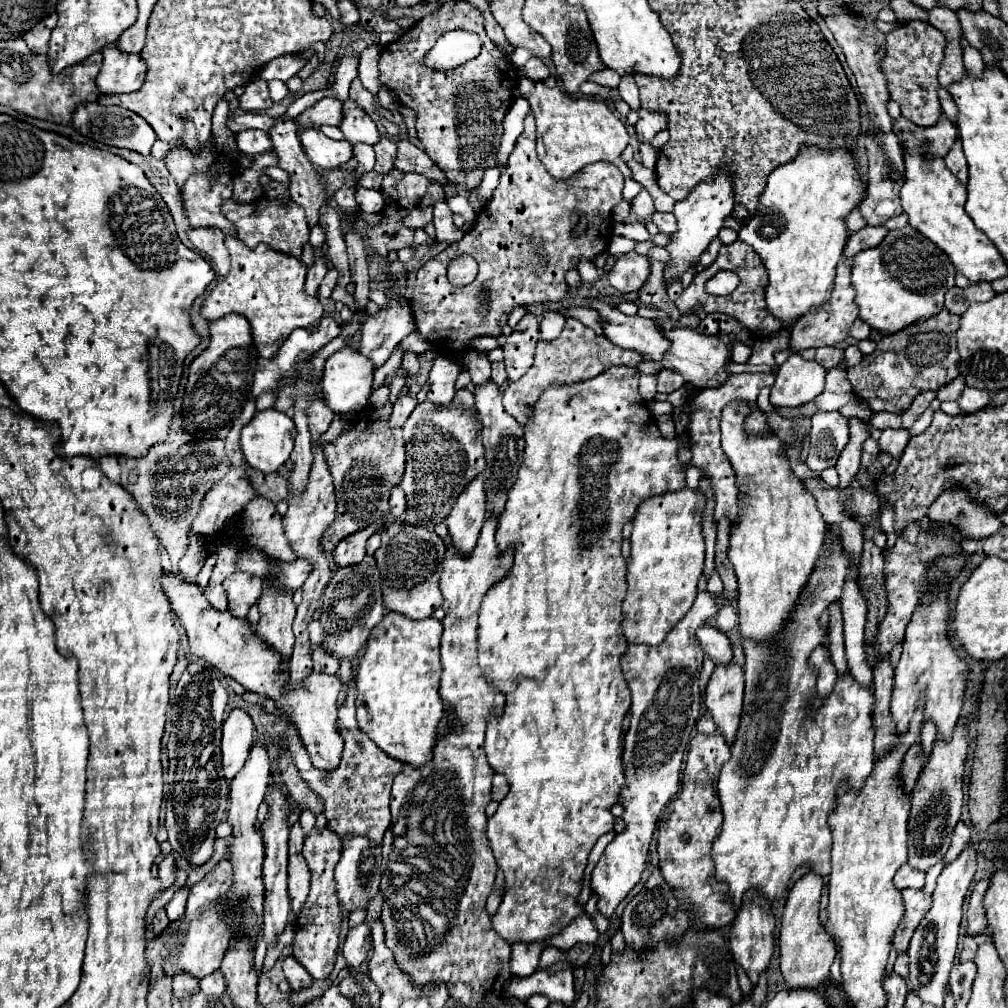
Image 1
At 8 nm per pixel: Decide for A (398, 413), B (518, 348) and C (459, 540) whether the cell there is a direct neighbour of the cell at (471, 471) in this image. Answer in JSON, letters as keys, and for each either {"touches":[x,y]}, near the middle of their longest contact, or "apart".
{"A":{"touches":[408,415]},"B":"apart","C":{"touches":[459,494]}}

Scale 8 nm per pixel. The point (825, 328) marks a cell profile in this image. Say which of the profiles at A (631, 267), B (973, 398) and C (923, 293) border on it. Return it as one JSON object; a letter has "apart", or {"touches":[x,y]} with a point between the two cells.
{"A":"apart","B":"apart","C":{"touches":[854,290]}}

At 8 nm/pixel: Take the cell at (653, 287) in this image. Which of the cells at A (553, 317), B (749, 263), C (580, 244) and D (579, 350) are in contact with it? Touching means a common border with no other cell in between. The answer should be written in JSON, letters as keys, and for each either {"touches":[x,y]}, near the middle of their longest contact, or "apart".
{"A":"apart","B":{"touches":[677,308]},"C":"apart","D":"apart"}

